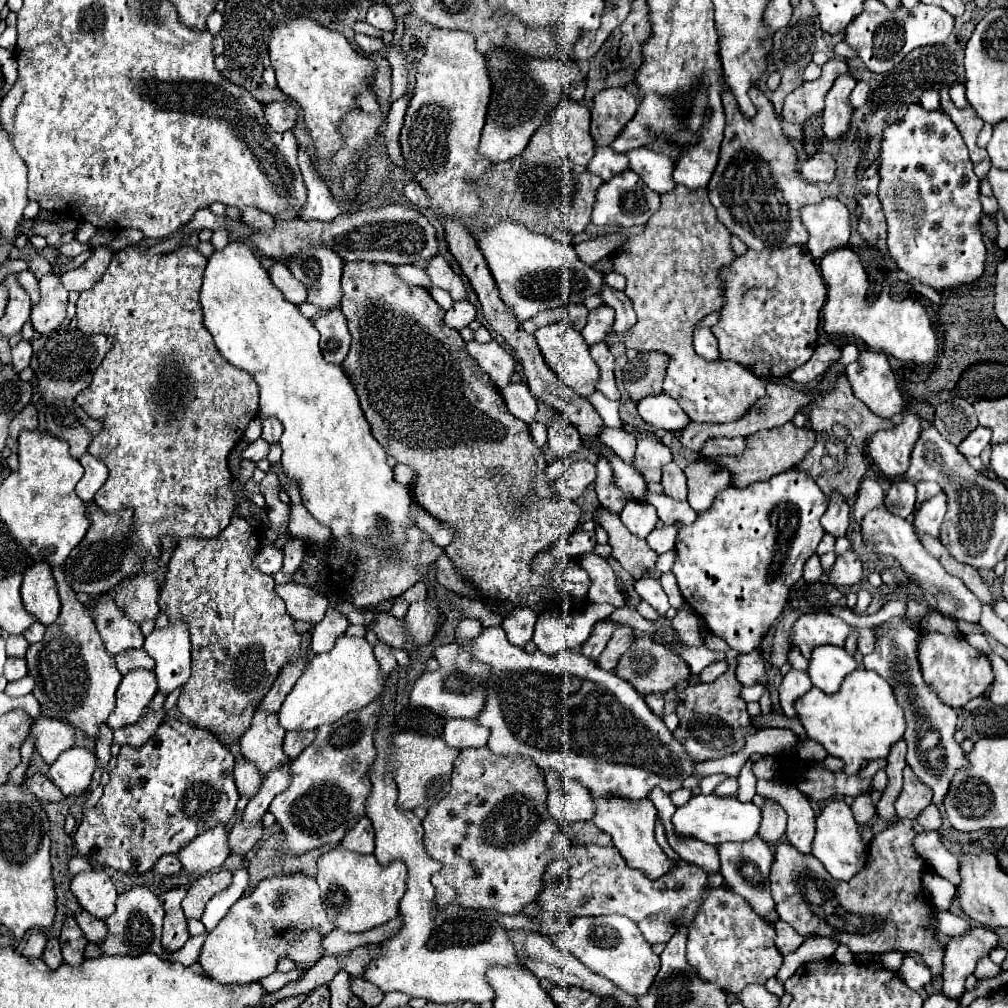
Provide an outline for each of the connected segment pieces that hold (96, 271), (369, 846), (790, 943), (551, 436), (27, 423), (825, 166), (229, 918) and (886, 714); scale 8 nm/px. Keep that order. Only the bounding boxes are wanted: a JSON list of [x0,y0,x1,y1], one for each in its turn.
[[62,246,112,292],[342,816,374,854],[774,920,804,954],[548,414,582,458],[10,404,38,440],[800,152,836,184],[200,876,336,986],[794,670,906,776]]

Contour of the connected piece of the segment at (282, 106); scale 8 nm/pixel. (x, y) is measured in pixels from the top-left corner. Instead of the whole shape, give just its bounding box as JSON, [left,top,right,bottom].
[264,102,298,132]

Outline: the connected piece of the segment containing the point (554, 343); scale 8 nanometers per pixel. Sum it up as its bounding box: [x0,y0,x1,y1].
[534,320,600,398]

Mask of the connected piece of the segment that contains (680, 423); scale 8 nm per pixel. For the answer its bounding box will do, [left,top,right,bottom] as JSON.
[638,392,692,432]

